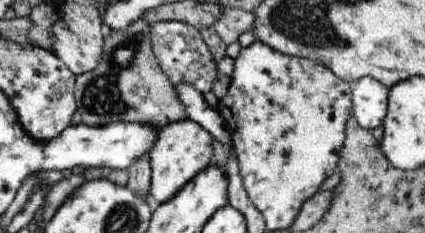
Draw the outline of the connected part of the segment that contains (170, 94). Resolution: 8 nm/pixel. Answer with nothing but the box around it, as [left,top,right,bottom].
[75,18,187,127]

